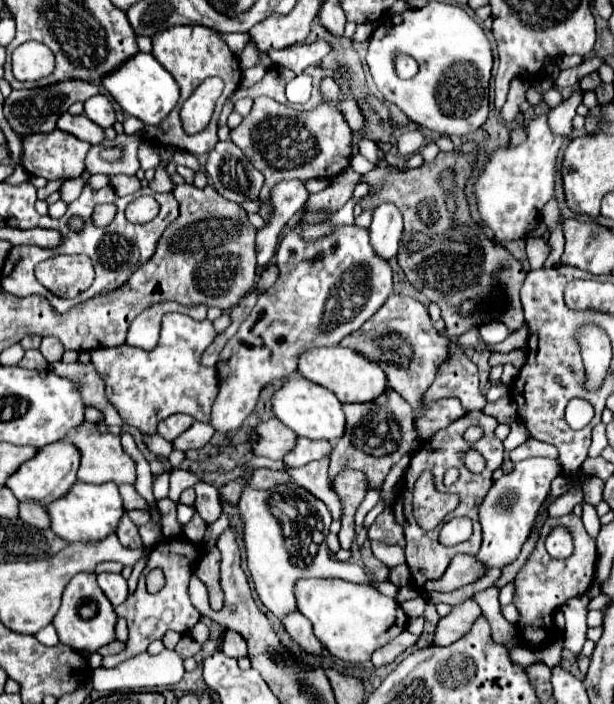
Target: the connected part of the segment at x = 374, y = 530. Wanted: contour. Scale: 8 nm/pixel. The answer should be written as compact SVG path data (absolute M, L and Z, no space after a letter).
M386 508L376 518L376 522L368 528L368 536L372 540L380 540L380 542L386 542L386 544L398 544L398 540L402 538L402 526L398 526L390 508Z

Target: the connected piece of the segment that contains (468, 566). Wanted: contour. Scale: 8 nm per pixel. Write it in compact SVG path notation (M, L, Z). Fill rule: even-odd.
M456 554L452 558L448 570L444 572L444 576L438 578L436 582L428 582L428 586L424 586L424 590L428 590L428 592L452 592L456 588L462 588L466 584L480 580L486 572L488 572L488 568L480 560L476 560L476 556Z

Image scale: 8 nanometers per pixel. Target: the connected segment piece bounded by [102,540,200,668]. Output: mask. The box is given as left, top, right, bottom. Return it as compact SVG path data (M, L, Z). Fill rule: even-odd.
M162 540L160 544L156 544L150 554L148 554L148 564L140 576L138 588L132 596L128 596L128 600L120 606L116 606L116 612L120 614L120 610L124 612L124 618L128 620L128 630L130 630L130 638L126 642L124 652L114 654L114 656L106 656L102 666L104 668L114 668L116 664L142 654L150 642L162 638L168 630L174 630L178 634L188 634L194 624L200 620L200 612L192 606L190 596L188 596L188 582L190 582L190 574L194 564L198 562L198 550L194 544L184 542L184 540L176 540L176 550L172 540ZM152 568L162 568L164 576L166 576L166 584L158 594L148 594L146 586L144 586L144 576L152 570Z

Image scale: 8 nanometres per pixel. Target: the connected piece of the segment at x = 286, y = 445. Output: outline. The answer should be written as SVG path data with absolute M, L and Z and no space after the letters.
M270 418L254 428L252 450L256 456L282 460L288 454L288 450L296 446L296 438L298 436L288 426L284 426L278 418Z

